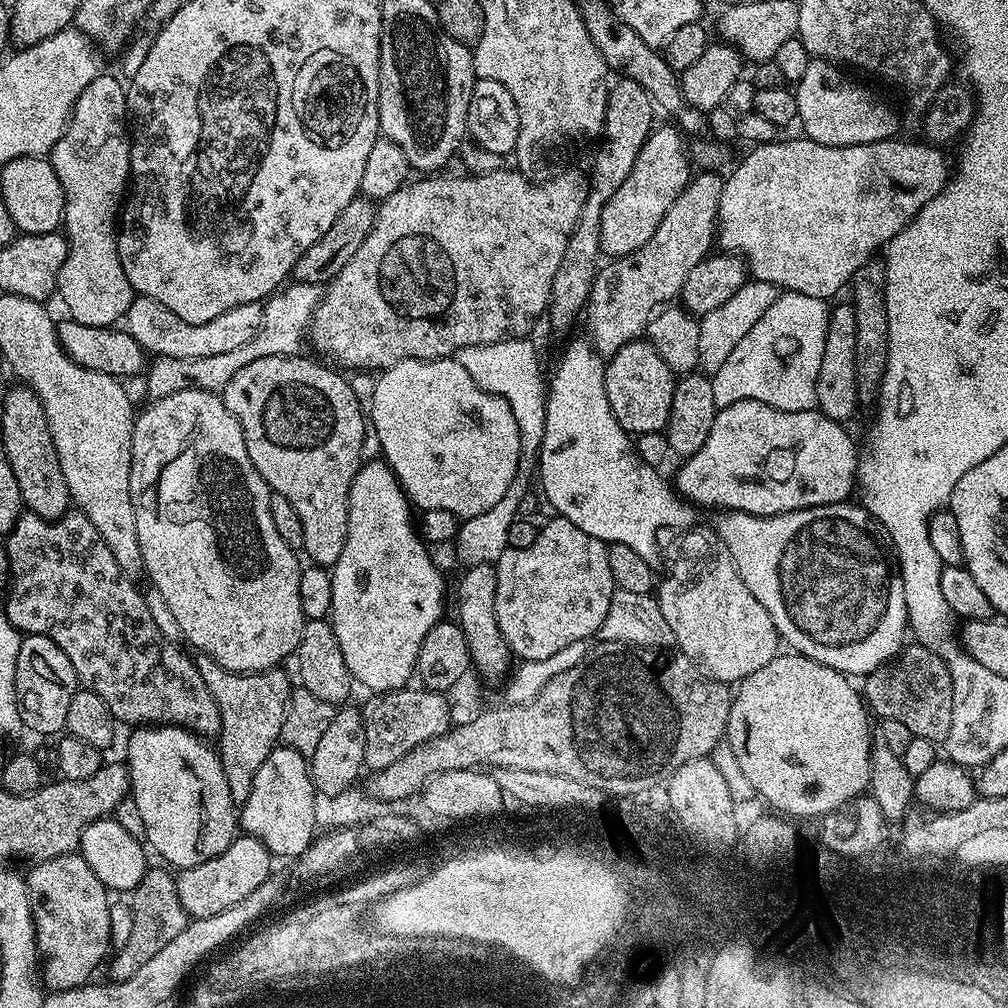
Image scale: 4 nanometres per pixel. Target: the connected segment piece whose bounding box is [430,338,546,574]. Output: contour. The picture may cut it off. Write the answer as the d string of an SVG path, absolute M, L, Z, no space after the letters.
M531 339L503 340L502 342L490 342L482 346L466 346L458 350L455 359L459 360L462 370L474 378L474 382L482 390L502 398L510 406L514 414L514 422L518 422L520 431L520 470L517 472L514 482L510 482L510 490L486 514L478 514L474 518L463 521L456 532L453 542L442 542L431 545L430 551L434 566L438 566L441 572L448 574L456 564L456 556L461 560L464 568L470 566L482 566L483 564L495 564L496 560L508 549L506 530L510 530L510 522L518 519L516 511L518 502L522 496L530 491L528 475L533 475L534 461L539 457L542 438L546 430L546 376L540 373L540 356L536 348L531 344Z

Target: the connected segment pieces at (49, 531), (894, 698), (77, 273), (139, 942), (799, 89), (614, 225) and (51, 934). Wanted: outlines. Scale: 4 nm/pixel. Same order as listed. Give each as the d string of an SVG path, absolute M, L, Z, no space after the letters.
M24 510L21 511L16 524L6 533L6 543L10 560L8 578L12 597L2 604L2 610L8 615L8 620L14 625L17 632L29 636L45 636L54 641L62 650L62 654L66 654L66 658L70 658L70 666L74 666L74 674L79 687L98 694L98 698L102 698L102 702L106 702L106 706L110 706L110 714L121 725L163 726L172 724L175 728L185 728L187 732L193 732L195 736L201 738L219 737L222 730L222 714L218 710L218 702L214 698L214 694L210 694L210 690L206 690L206 682L202 682L202 674L198 670L195 659L191 655L188 657L180 649L181 645L177 641L168 640L162 634L162 630L158 630L154 618L150 618L150 610L148 603L144 600L144 592L136 589L128 581L131 579L120 569L118 562L114 562L114 554L110 554L110 546L106 546L102 534L98 534L98 530L94 530L94 522L90 522L90 518L86 518L78 510L69 510L65 516L57 520L43 520L38 514Z
M905 647L863 677L862 695L880 720L902 722L913 736L943 742L950 734L950 718L954 714L954 682L950 682L950 670L941 656L929 648L915 647Z
M97 74L94 82L86 86L68 128L52 147L50 159L52 169L58 174L58 182L62 182L64 191L63 235L68 237L68 254L62 264L62 274L58 274L56 290L59 299L64 299L68 307L67 315L79 324L95 328L111 328L123 321L128 312L134 293L130 286L130 278L126 278L126 270L122 270L122 258L118 254L118 217L122 212L122 201L130 184L130 128L126 123L128 115L128 94L125 85L115 76Z
M149 867L142 882L138 882L138 886L130 893L134 927L130 930L130 938L126 941L126 946L116 948L111 957L112 965L110 965L111 960L107 965L108 972L112 975L109 977L115 983L126 982L126 978L131 978L137 970L142 970L142 966L146 966L146 962L150 962L150 958L154 958L154 954L159 954L162 946L167 946L171 940L178 938L178 934L182 934L182 930L190 922L190 917L186 914L182 902L178 902L175 875L167 867L159 867Z
M812 58L806 66L806 74L795 81L794 91L798 102L796 119L799 127L804 127L803 135L831 148L893 139L900 128L895 110L883 104L870 89L847 80L840 72L843 71L831 60Z
M676 126L653 127L634 162L634 170L630 170L626 182L614 190L614 196L602 210L600 246L605 257L625 256L638 250L638 246L643 246L650 239L650 234L658 230L662 218L666 218L666 210L674 206L674 198L682 194L690 179L690 156L684 153L684 141L685 137Z
M79 854L41 860L29 868L32 869L26 872L28 901L36 922L43 987L48 992L65 992L89 983L95 977L92 975L96 967L105 963L110 952L109 889L98 882L94 870L86 866Z

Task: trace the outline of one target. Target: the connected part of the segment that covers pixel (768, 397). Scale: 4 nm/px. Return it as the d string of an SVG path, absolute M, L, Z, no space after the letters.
M785 291L776 302L764 314L758 322L754 323L750 332L734 347L734 352L730 354L726 362L723 362L721 368L711 373L712 385L714 386L714 402L717 409L730 406L734 402L742 402L743 400L753 400L754 402L766 402L766 406L774 406L778 410L790 410L791 412L807 412L811 411L816 405L816 392L818 382L818 370L822 366L822 350L826 342L826 334L828 333L828 313L829 305L818 298L810 298L806 294L798 294L797 292Z

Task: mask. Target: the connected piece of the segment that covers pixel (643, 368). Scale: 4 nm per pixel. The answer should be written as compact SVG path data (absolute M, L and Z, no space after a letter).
M644 338L622 346L622 350L607 357L604 365L604 385L610 410L618 426L622 426L622 430L633 437L667 429L676 382L677 377L670 366L662 362L662 354L658 354L658 350L654 350L654 346Z

